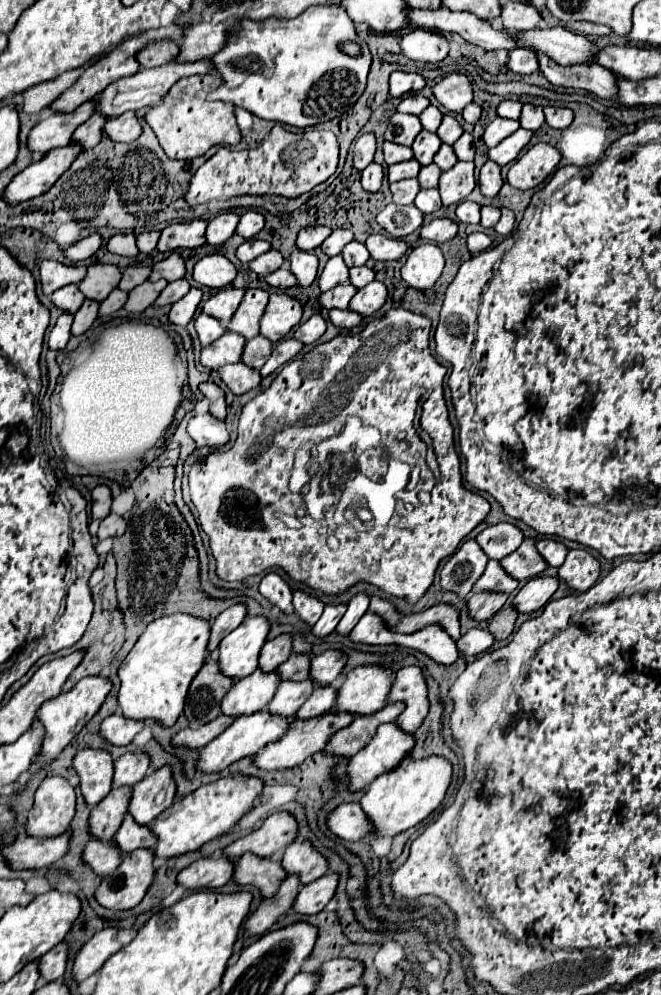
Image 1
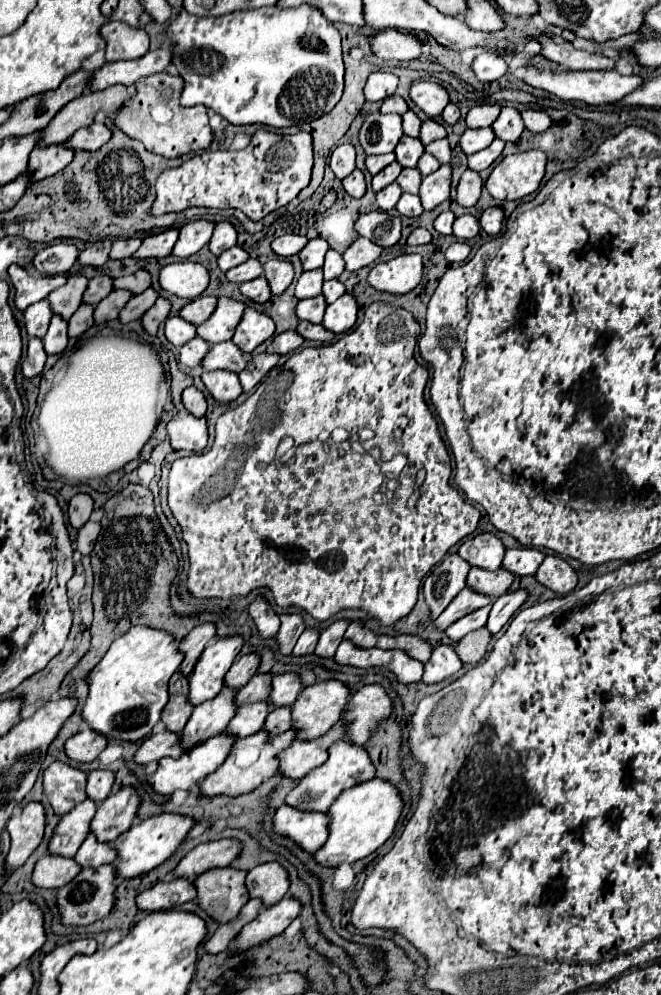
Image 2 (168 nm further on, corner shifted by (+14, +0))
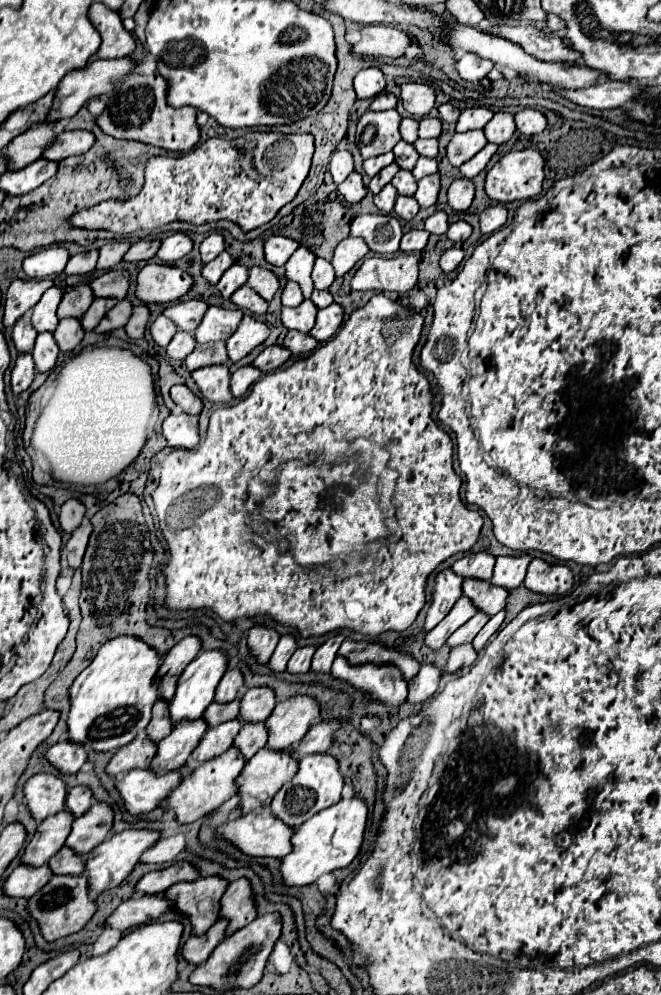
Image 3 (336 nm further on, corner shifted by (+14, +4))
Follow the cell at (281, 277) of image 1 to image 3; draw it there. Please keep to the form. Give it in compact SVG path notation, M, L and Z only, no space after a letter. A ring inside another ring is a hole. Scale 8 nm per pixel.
M248 286L238 288L238 292L232 294L230 302L236 304L240 310L252 312L252 314L258 314L258 316L266 314L266 310L268 310L268 302L260 300L260 296L256 296L256 292L252 292Z

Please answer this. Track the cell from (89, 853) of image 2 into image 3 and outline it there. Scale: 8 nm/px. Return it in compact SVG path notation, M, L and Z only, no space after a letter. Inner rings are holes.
M62 848L60 852L56 852L50 862L48 868L52 870L54 876L80 876L84 868L80 868L80 864L84 864L82 856L72 856L72 852L68 852L68 848Z

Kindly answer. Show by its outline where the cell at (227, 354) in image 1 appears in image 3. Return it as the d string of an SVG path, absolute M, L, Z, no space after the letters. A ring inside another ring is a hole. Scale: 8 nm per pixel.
M176 332L174 338L170 340L170 344L164 348L164 352L168 354L168 358L172 360L182 360L184 356L188 356L188 352L192 352L192 348L196 346L196 340L190 332Z

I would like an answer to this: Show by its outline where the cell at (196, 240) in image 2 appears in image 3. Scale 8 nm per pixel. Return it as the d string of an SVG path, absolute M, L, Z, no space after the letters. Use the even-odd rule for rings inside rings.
M172 234L168 238L162 240L162 246L158 250L158 258L164 262L164 264L172 264L176 260L180 260L182 256L186 256L188 252L192 250L192 240L186 236L186 234Z

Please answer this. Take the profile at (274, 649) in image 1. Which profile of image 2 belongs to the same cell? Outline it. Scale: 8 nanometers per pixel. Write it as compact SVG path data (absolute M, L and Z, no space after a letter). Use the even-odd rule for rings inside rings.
M250 652L250 654L240 656L240 658L232 664L232 668L228 670L228 674L226 674L226 678L224 678L226 686L236 688L236 690L242 688L242 686L256 674L258 666L260 666L260 656L258 656L256 652Z

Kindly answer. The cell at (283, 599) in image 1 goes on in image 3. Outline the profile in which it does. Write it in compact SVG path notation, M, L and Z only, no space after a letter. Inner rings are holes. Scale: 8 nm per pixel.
M254 626L248 632L248 648L250 648L250 654L256 658L258 664L268 664L276 644L278 644L278 634L272 628Z

